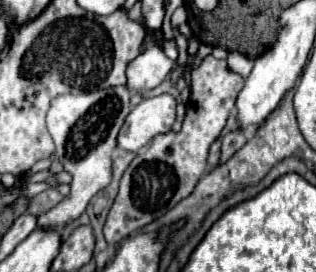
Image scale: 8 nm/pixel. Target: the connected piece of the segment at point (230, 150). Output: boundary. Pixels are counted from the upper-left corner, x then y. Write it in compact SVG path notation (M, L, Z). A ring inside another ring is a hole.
M240 130L226 134L222 138L222 154L220 154L220 162L218 164L224 164L226 160L230 160L244 144L246 144L246 138L244 138L244 134Z

